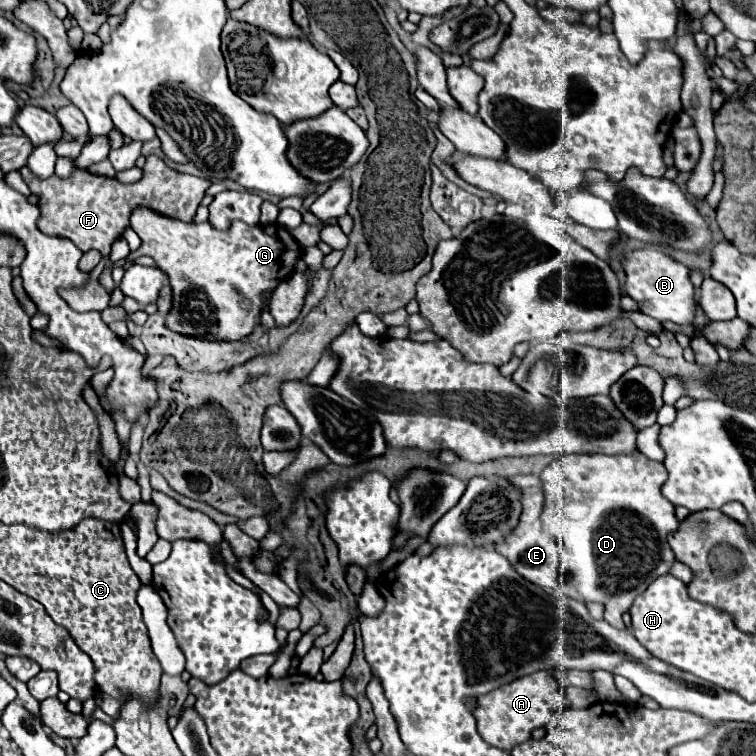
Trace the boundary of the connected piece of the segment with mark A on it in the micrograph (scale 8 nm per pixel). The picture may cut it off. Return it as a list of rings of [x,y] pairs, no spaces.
[[[538,671],[528,677],[520,677],[508,685],[502,685],[500,689],[494,689],[492,693],[480,695],[478,709],[474,711],[476,727],[478,727],[480,737],[488,745],[508,751],[514,745],[528,741],[532,729],[544,727],[546,735],[548,727],[554,723],[558,711],[562,711],[564,705],[566,705],[566,701],[560,693],[560,685],[558,685],[556,677],[550,671]]]

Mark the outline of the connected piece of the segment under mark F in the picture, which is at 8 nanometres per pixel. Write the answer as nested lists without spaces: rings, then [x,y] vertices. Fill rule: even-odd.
[[[156,155],[146,157],[146,163],[142,167],[142,179],[132,185],[122,185],[116,179],[94,175],[90,171],[76,171],[66,179],[58,175],[50,175],[48,179],[38,179],[28,167],[20,169],[20,173],[30,191],[40,199],[38,201],[40,231],[52,237],[70,239],[82,253],[96,249],[104,257],[110,255],[112,243],[122,237],[126,227],[130,227],[130,215],[134,213],[134,209],[148,207],[156,213],[162,213],[164,217],[192,223],[196,209],[204,199],[206,189],[212,185],[208,179],[184,175],[170,169]]]

